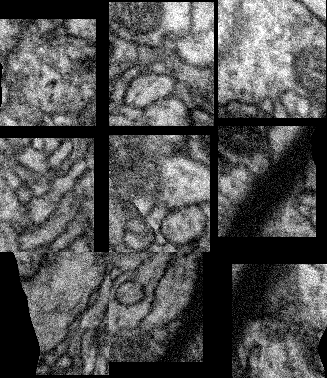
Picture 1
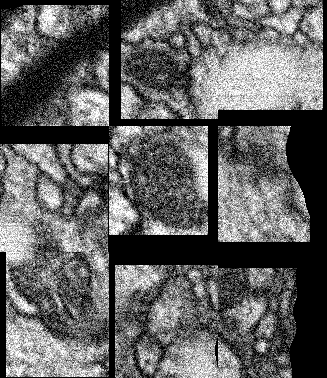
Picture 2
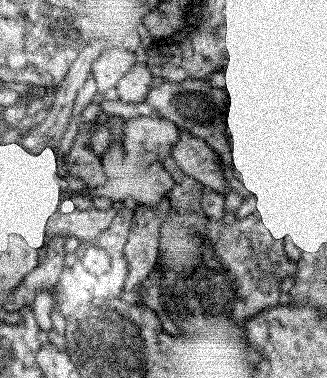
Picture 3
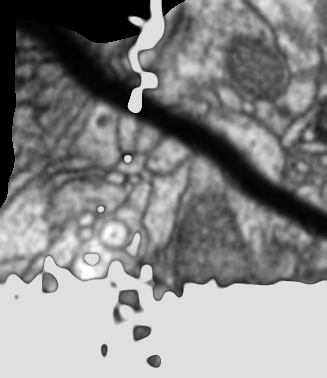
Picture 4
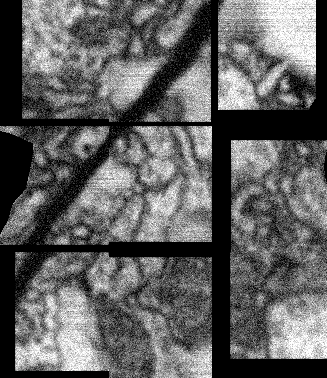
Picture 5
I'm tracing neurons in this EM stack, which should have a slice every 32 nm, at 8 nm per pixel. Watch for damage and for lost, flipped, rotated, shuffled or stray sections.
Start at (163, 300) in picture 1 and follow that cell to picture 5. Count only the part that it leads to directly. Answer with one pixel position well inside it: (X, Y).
(160, 205)

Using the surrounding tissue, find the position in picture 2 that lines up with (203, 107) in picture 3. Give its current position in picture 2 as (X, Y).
(162, 68)

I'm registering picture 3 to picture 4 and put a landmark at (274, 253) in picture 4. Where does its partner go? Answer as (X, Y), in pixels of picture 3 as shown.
(257, 278)

